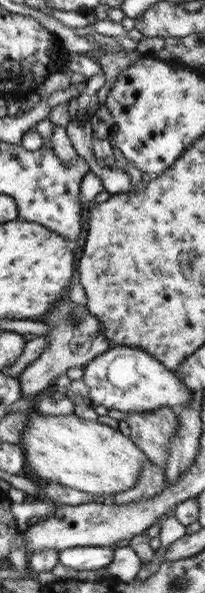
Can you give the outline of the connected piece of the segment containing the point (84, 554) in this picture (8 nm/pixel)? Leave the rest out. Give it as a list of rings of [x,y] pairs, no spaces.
[[[107,547],[70,548],[59,552],[57,562],[75,571],[101,569],[113,559],[113,551]]]

